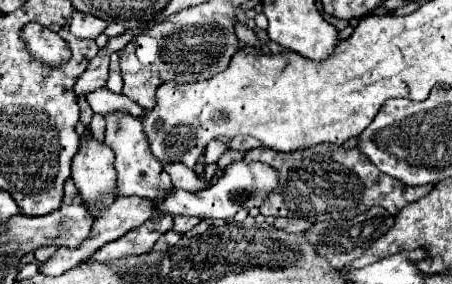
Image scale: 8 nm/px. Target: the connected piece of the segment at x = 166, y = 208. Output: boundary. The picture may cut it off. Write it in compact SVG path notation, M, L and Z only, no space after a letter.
M231 162L225 170L223 176L217 180L217 184L213 184L207 190L199 190L199 192L185 192L185 190L177 190L173 188L173 192L169 192L169 196L163 196L159 200L155 200L155 208L167 214L187 214L187 216L201 216L201 218L233 218L241 208L259 208L261 202L265 200L265 196L269 196L275 186L277 186L277 172L261 162L255 164L245 164L241 162Z

